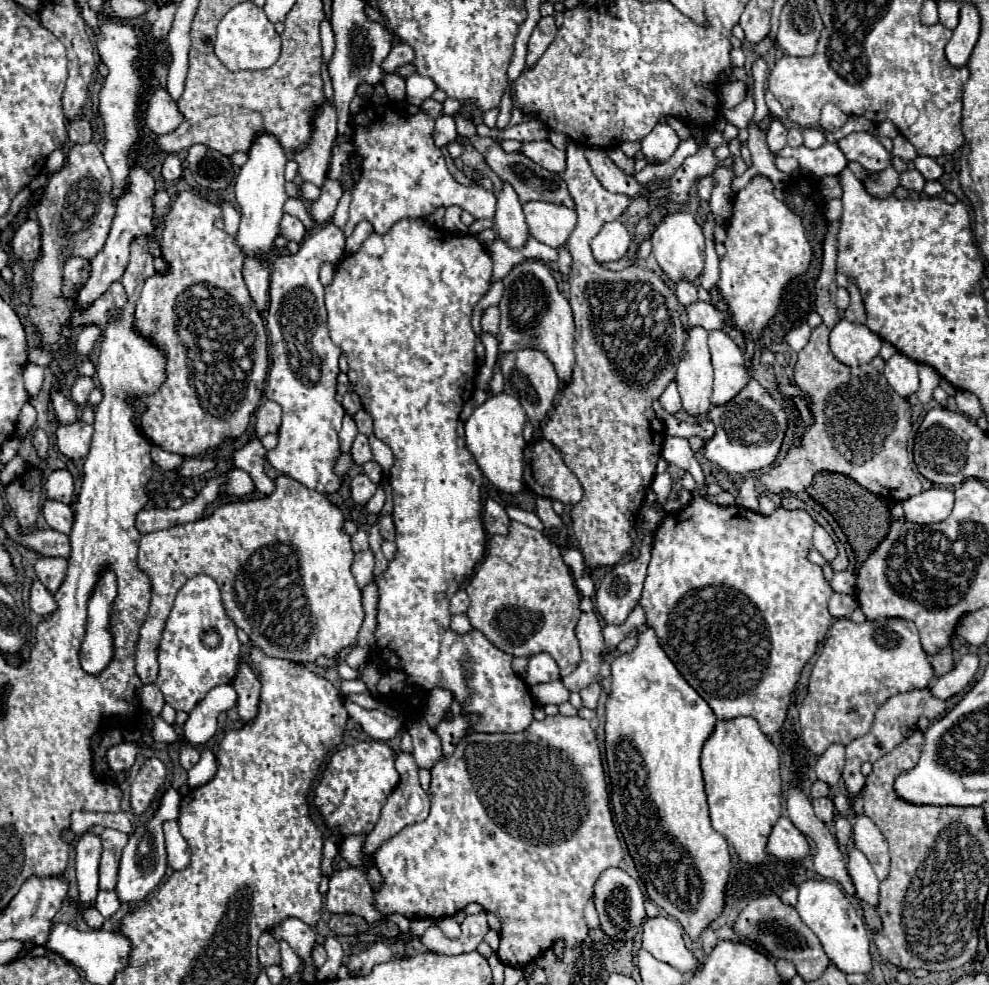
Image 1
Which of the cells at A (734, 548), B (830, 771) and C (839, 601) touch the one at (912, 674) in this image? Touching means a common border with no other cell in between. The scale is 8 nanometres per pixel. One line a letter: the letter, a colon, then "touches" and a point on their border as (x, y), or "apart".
A: touches (825, 636)
B: touches (831, 745)
C: touches (840, 617)

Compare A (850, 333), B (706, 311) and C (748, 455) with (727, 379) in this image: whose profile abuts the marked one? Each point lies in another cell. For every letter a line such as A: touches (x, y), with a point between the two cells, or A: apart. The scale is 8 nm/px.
A: apart
B: touches (716, 330)
C: touches (737, 394)

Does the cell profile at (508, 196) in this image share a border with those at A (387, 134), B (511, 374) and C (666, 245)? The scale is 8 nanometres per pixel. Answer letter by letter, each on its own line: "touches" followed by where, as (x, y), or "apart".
A: touches (495, 206)
B: apart
C: apart

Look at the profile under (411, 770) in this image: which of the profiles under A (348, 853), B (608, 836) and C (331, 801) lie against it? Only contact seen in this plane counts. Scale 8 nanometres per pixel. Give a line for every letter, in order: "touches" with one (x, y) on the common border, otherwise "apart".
A: touches (361, 848)
B: touches (405, 826)
C: touches (388, 795)

